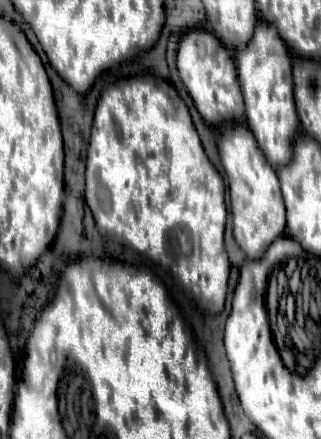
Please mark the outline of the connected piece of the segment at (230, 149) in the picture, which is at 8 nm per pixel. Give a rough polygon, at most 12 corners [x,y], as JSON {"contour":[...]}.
{"contour":[[247,126],[223,128],[235,242],[259,260],[285,234],[275,168]]}

